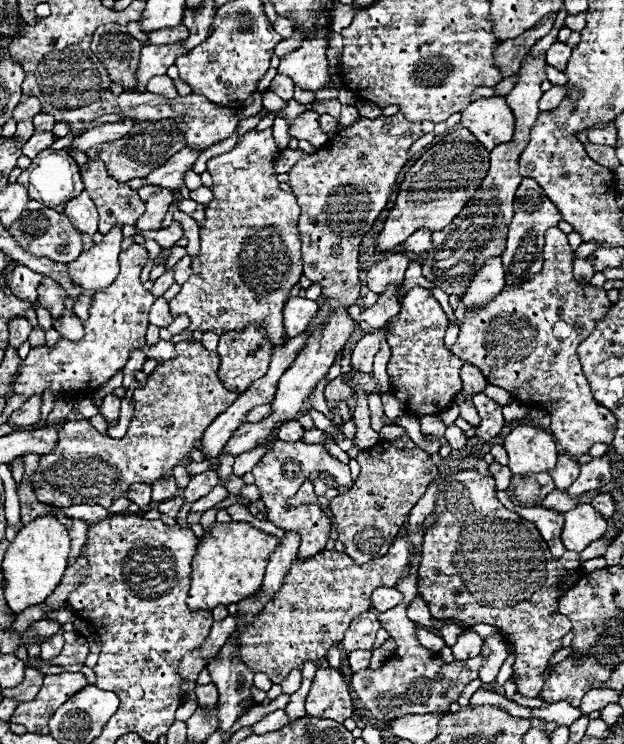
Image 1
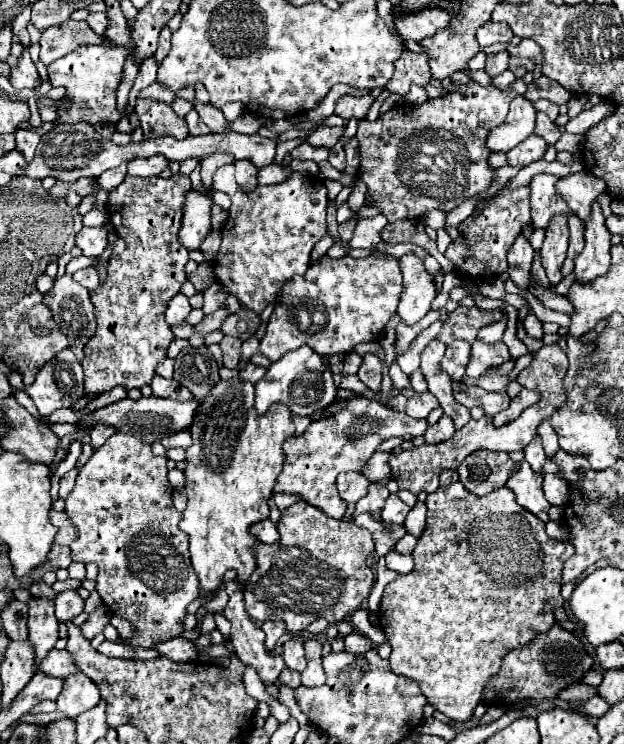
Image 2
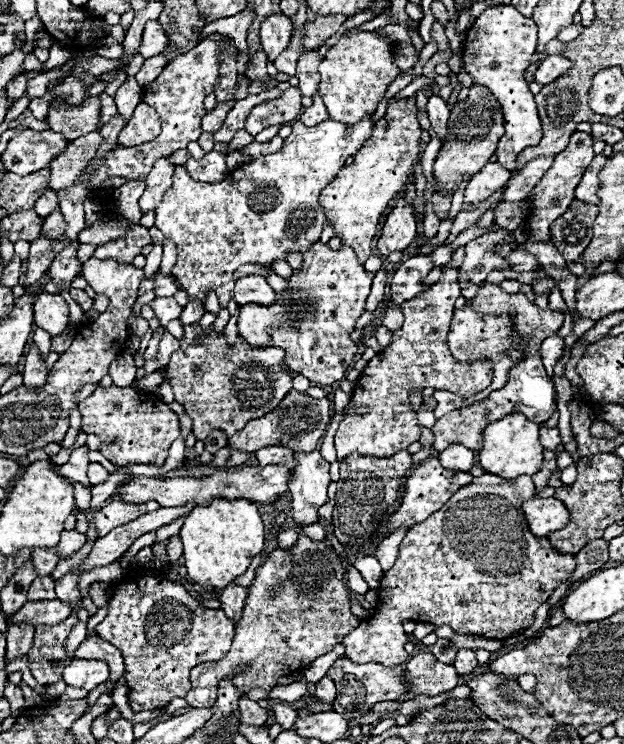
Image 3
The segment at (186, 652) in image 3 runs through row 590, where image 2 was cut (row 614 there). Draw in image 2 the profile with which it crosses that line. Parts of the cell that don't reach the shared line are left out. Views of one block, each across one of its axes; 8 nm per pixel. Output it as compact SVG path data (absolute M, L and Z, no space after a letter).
M116 432L94 450L92 458L80 470L74 490L66 498L66 514L78 532L76 540L70 544L72 560L94 562L100 568L96 592L112 614L128 620L134 628L136 634L128 640L118 636L118 642L132 648L154 648L160 642L182 636L186 608L200 596L200 582L188 554L188 536L178 528L182 512L172 506L174 490L166 474L164 456L154 456L152 448L134 434Z

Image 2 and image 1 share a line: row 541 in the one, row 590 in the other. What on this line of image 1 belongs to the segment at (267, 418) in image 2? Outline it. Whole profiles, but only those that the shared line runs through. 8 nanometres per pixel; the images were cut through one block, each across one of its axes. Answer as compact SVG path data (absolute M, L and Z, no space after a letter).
M216 522L204 542L198 546L192 560L192 586L186 598L188 608L212 610L220 604L236 604L248 594L258 592L264 578L264 568L270 554L276 550L276 544L280 544L276 536L264 534L248 522Z

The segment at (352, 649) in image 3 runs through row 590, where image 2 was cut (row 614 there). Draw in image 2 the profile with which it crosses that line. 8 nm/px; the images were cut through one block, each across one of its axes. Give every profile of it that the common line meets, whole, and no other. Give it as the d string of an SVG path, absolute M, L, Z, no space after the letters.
M454 482L450 486L442 486L436 492L428 494L426 506L428 506L428 524L426 524L426 530L424 530L422 538L418 540L418 544L412 552L416 566L410 574L398 576L396 580L392 580L384 588L384 596L382 596L380 610L378 610L378 620L380 620L380 628L384 630L390 646L392 646L392 654L390 654L392 672L398 672L398 676L408 676L408 678L416 680L420 684L424 696L428 698L428 704L432 704L436 710L440 710L452 722L468 722L474 714L476 704L482 698L484 684L488 682L488 678L492 678L500 670L502 658L510 650L528 644L534 636L538 636L542 632L548 632L554 626L554 622L556 622L554 620L554 608L564 606L564 598L560 596L562 566L568 560L568 556L574 554L574 548L570 544L562 542L562 540L548 538L546 532L544 532L544 524L540 520L536 520L534 514L520 508L520 504L516 504L514 492L506 486L498 488L496 492L490 492L488 496L474 496L460 482Z

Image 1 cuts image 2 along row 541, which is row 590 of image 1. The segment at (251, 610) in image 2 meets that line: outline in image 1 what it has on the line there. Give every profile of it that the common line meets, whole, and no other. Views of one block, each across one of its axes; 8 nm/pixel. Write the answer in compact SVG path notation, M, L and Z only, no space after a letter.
M434 514L426 516L422 526L418 528L418 532L414 534L408 534L400 540L396 540L390 550L376 558L376 560L370 560L362 566L358 566L348 554L344 552L318 552L316 556L312 556L310 560L306 562L294 562L290 572L286 574L284 578L284 584L282 588L276 592L276 596L266 604L264 612L252 622L252 624L242 624L240 628L240 650L238 650L238 656L240 660L252 670L252 672L264 672L268 674L268 678L272 680L272 684L280 684L290 670L300 670L304 662L308 660L314 660L318 666L328 666L328 660L326 660L326 654L328 654L328 648L342 642L344 638L344 632L348 630L348 624L360 616L362 612L368 612L370 610L370 594L380 588L380 586L388 586L388 588L394 588L398 584L398 580L406 578L410 574L410 548L420 556L422 554L422 540L424 540L424 532L432 526L432 520L434 520Z

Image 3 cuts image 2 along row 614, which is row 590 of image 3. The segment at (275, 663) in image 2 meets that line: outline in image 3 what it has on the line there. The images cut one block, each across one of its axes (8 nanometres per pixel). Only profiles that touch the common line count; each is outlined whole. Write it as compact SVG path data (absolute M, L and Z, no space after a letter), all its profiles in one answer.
M228 584L224 588L224 592L220 594L220 602L222 602L222 610L226 612L228 618L232 618L234 622L238 622L242 618L242 610L246 604L246 596L248 596L248 588L244 586L234 586Z

